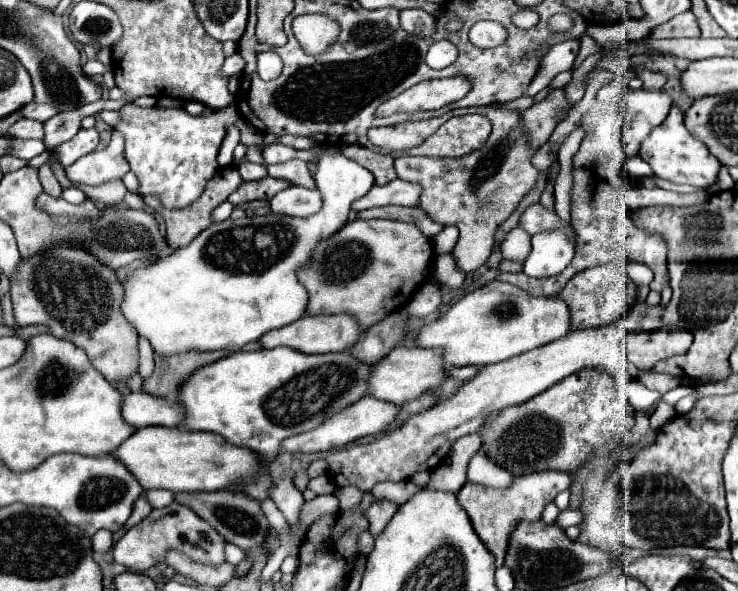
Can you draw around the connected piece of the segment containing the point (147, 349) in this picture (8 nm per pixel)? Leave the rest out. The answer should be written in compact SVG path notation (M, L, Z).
M139 337L139 375L147 379L153 373L153 349L147 339Z

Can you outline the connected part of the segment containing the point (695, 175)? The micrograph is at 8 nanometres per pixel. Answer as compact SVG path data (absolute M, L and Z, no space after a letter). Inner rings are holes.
M673 105L667 119L655 127L649 137L641 143L641 157L651 165L651 169L655 171L657 177L661 179L669 179L673 183L687 183L687 185L693 185L693 187L703 187L707 189L709 185L713 185L717 181L717 175L719 175L719 169L721 169L721 163L719 159L715 159L715 155L711 155L707 151L707 145L701 143L699 139L695 139L687 129L685 129L685 123L683 123L683 111Z

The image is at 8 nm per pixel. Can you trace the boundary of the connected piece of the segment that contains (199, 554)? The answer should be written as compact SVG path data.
M171 503L163 509L153 509L149 517L131 527L115 543L113 553L115 561L125 565L129 571L147 571L155 565L161 565L167 551L179 551L195 563L219 567L221 563L225 563L225 545L227 541L223 539L223 535L219 535L207 521L195 515L195 511L191 511L187 505Z

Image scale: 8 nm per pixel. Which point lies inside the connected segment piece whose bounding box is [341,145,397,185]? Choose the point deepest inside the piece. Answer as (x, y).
(381, 166)

